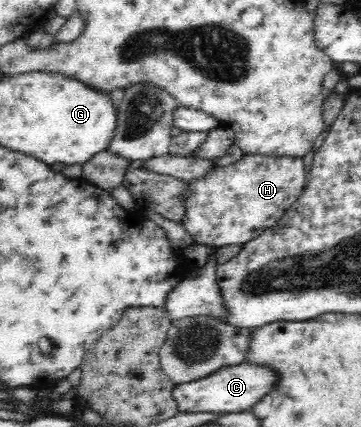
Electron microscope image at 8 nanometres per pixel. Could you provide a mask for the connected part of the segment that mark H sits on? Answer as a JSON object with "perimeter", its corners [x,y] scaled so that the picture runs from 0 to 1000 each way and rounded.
{"perimeter":[[[676,358],[670,370],[643,386],[587,391],[571,410],[554,410],[554,419],[504,424],[515,431],[515,452],[504,452],[499,461],[510,482],[510,508],[499,522],[537,571],[587,576],[598,583],[626,574],[670,576],[776,518],[798,487],[837,457],[848,438],[848,419],[853,405],[837,370],[809,363],[731,365]]]}

